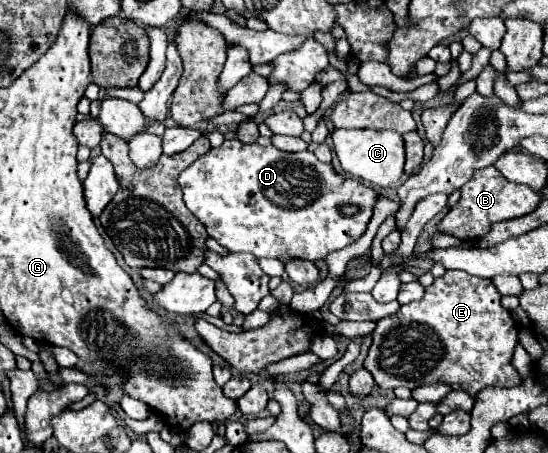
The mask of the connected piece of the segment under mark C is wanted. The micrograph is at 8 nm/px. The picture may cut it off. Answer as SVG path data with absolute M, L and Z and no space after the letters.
M334 130L334 152L344 172L362 178L374 186L392 186L404 172L404 142L392 130Z

